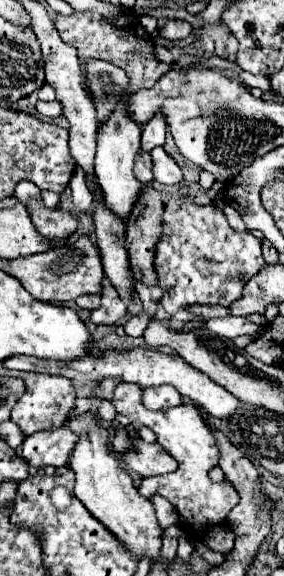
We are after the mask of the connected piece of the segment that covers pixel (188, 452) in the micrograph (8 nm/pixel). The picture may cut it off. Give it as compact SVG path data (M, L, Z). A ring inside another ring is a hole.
M122 382L114 390L112 404L118 414L126 416L130 422L138 422L146 428L150 428L158 444L168 450L170 456L178 460L178 468L175 472L155 477L147 477L140 484L140 494L150 498L152 494L160 494L166 500L172 502L172 506L178 510L178 514L184 518L184 526L190 534L202 536L208 532L212 526L218 526L226 520L228 512L238 504L238 492L232 488L232 484L214 484L208 478L208 472L212 466L218 464L218 448L216 440L210 434L208 426L202 422L202 416L194 404L180 404L174 408L166 408L162 412L148 410L142 404L142 388L138 384Z

